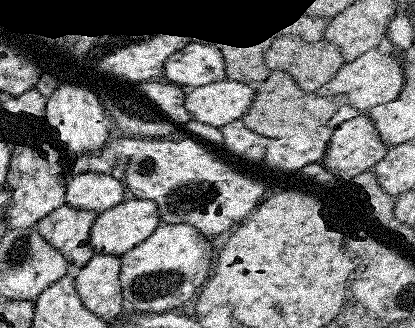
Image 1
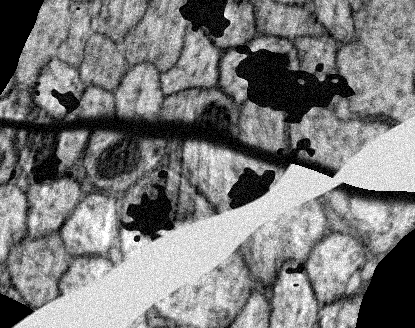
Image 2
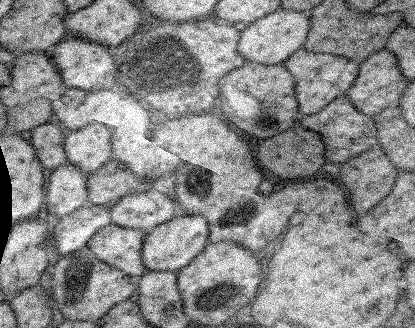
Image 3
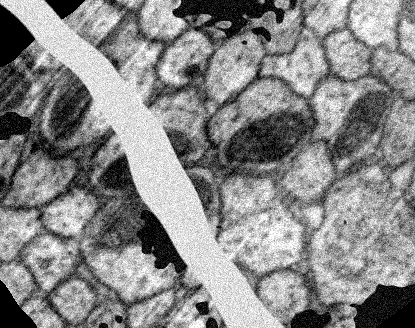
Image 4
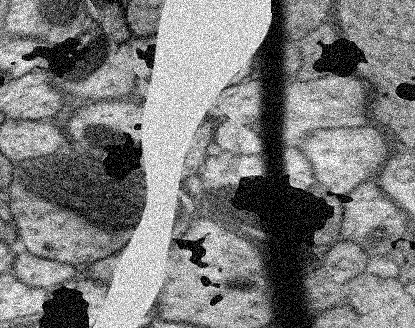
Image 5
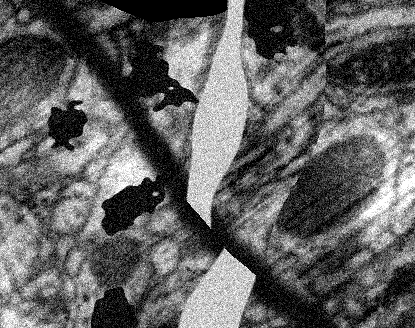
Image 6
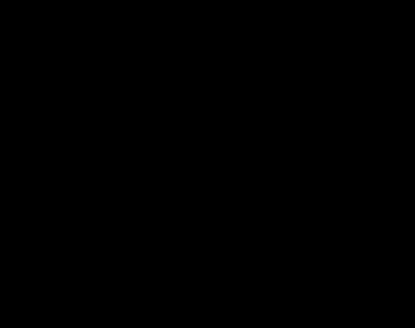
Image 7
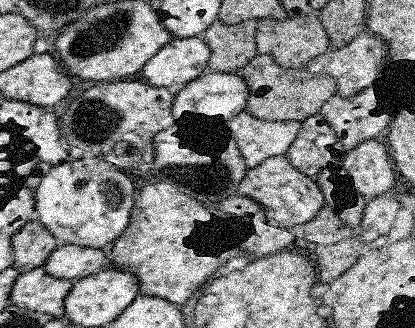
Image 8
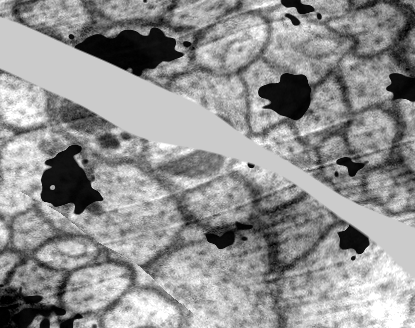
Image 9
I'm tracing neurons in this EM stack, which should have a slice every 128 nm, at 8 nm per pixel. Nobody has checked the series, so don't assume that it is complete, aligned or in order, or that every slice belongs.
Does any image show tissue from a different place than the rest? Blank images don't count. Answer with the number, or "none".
6

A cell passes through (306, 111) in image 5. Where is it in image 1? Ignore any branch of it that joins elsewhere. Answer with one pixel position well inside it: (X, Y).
(372, 79)

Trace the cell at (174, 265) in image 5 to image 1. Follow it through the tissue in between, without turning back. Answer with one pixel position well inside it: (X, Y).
(200, 177)

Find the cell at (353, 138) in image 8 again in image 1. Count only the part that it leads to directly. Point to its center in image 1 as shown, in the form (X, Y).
(399, 118)

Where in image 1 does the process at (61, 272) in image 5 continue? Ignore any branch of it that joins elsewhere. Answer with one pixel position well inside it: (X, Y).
(100, 192)

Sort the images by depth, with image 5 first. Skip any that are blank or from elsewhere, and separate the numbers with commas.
5, 4, 2, 8, 9, 3, 1

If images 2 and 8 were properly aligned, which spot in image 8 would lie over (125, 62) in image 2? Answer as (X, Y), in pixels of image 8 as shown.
(233, 74)

